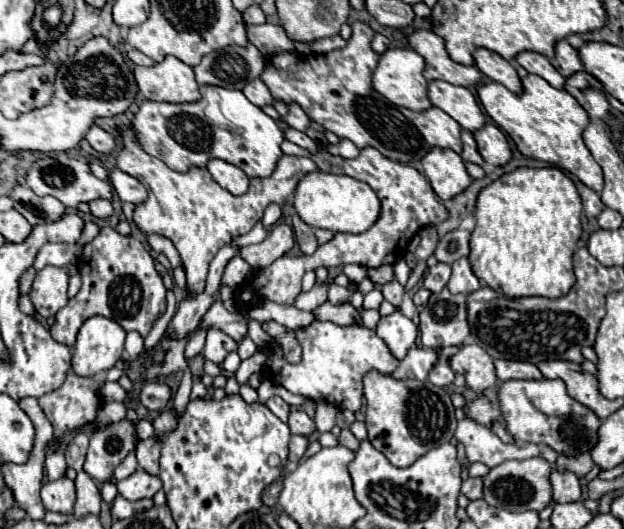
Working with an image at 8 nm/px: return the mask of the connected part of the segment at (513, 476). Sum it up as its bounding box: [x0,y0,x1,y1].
[483,456,553,512]

